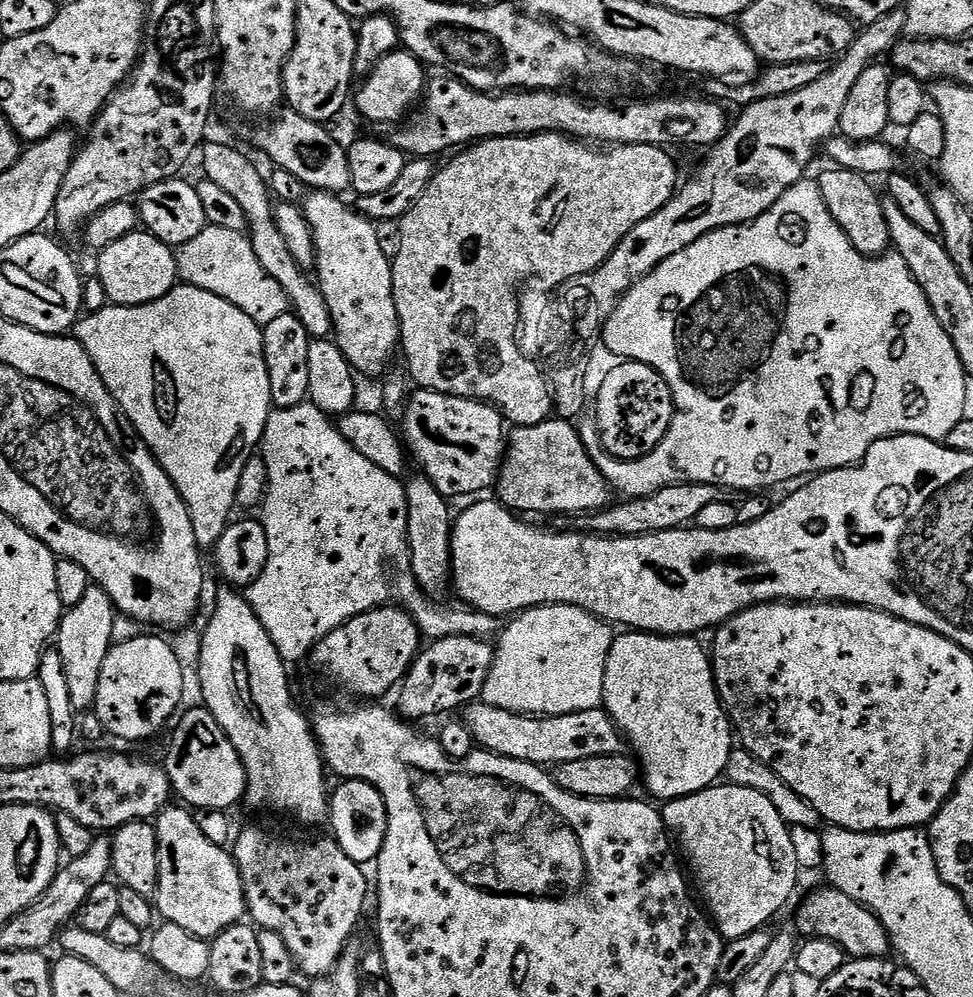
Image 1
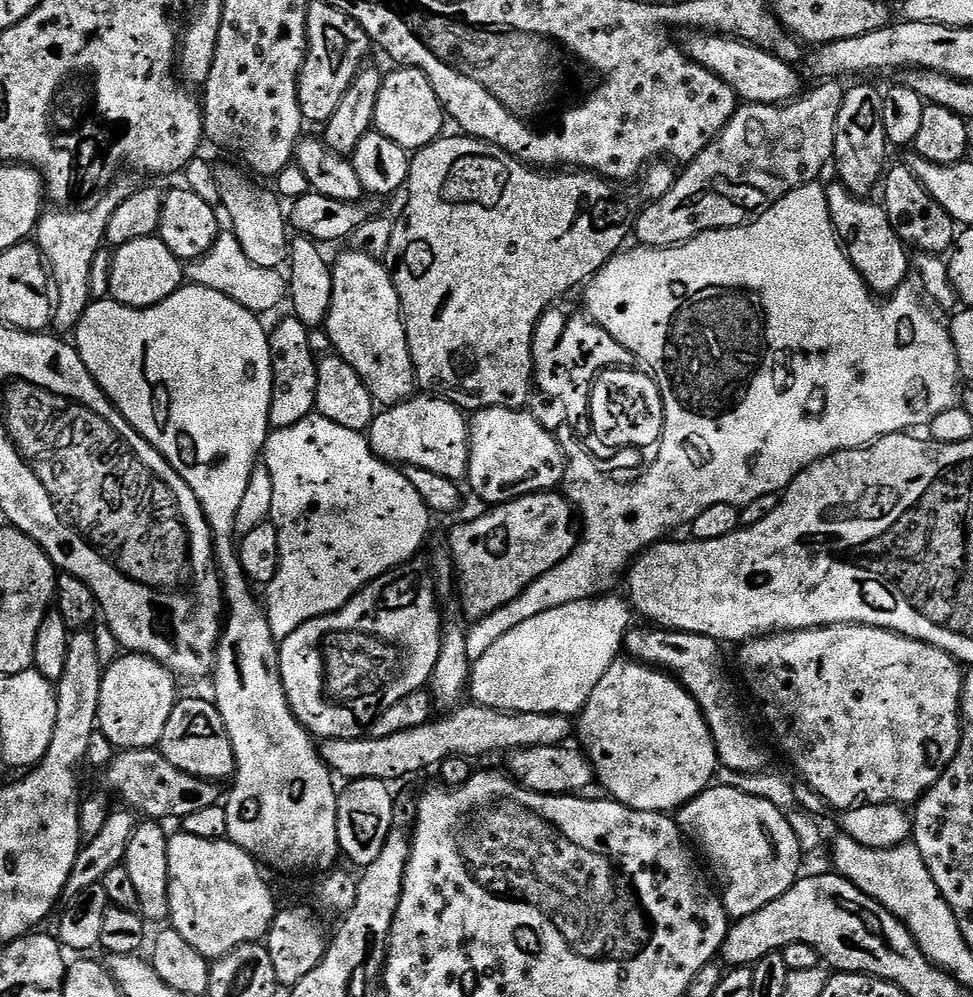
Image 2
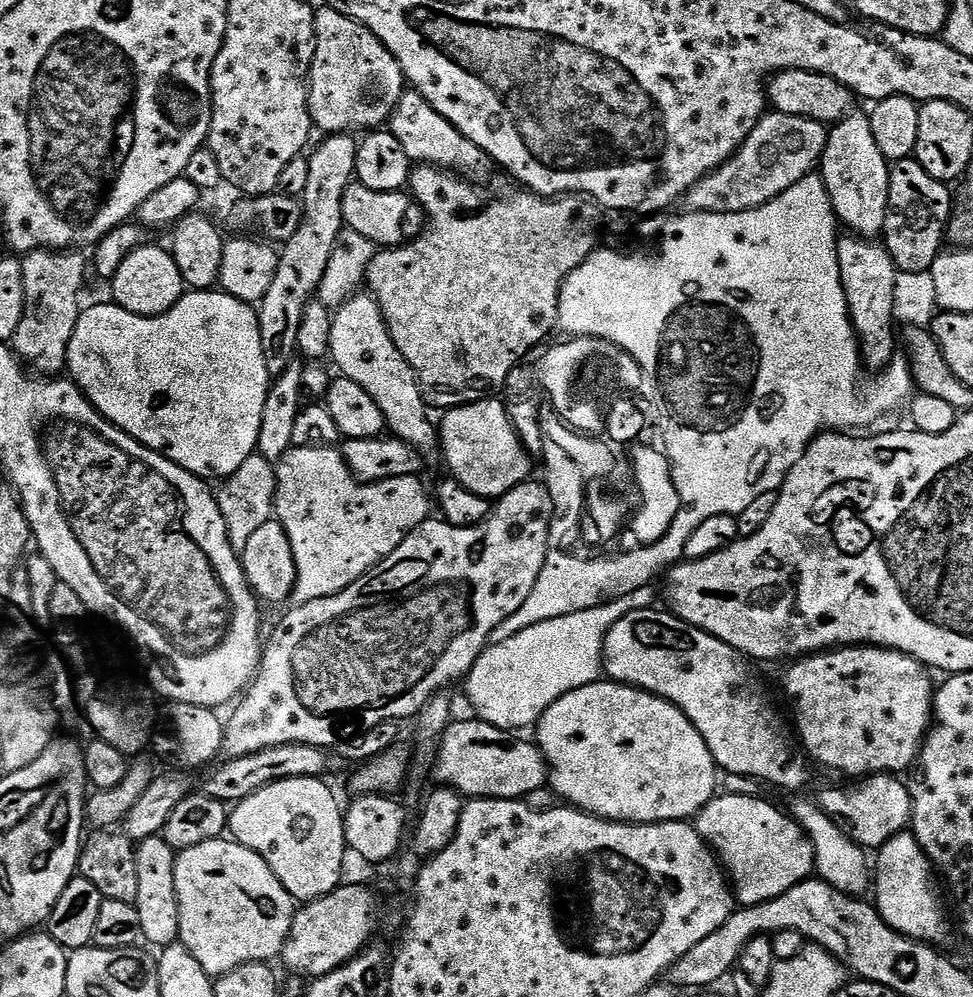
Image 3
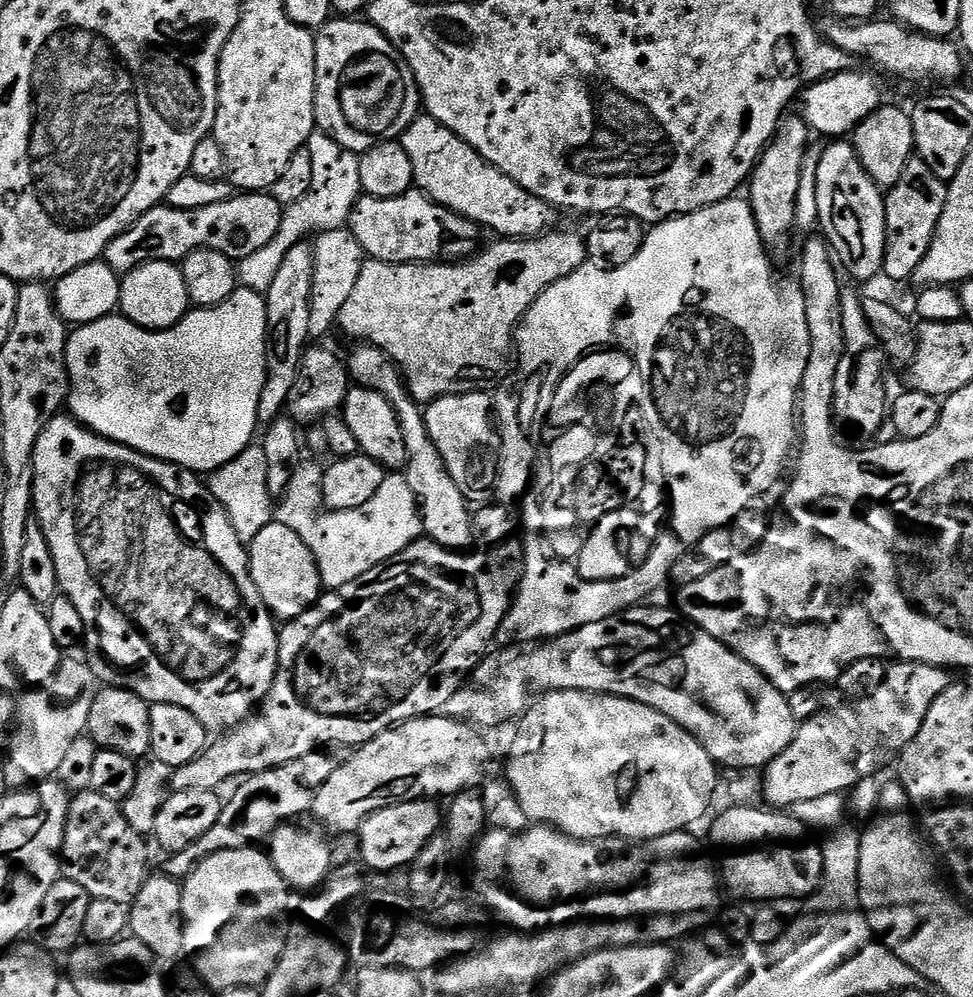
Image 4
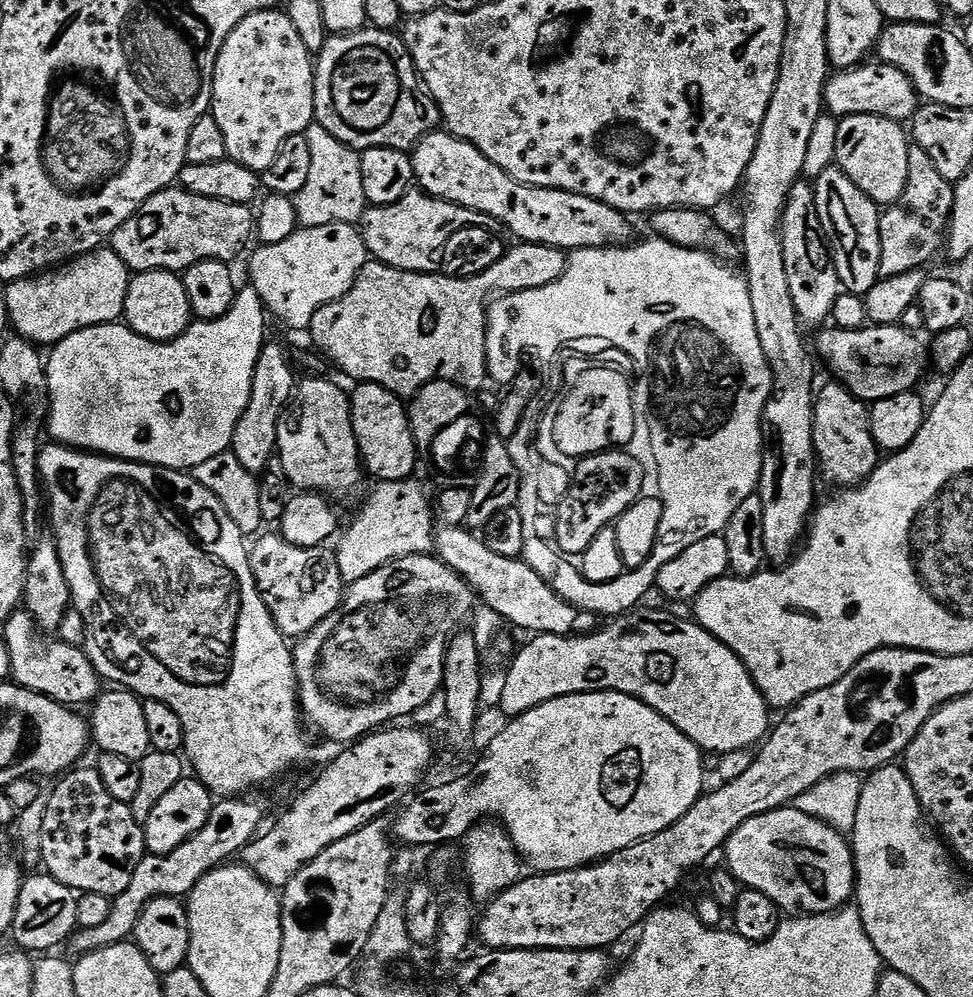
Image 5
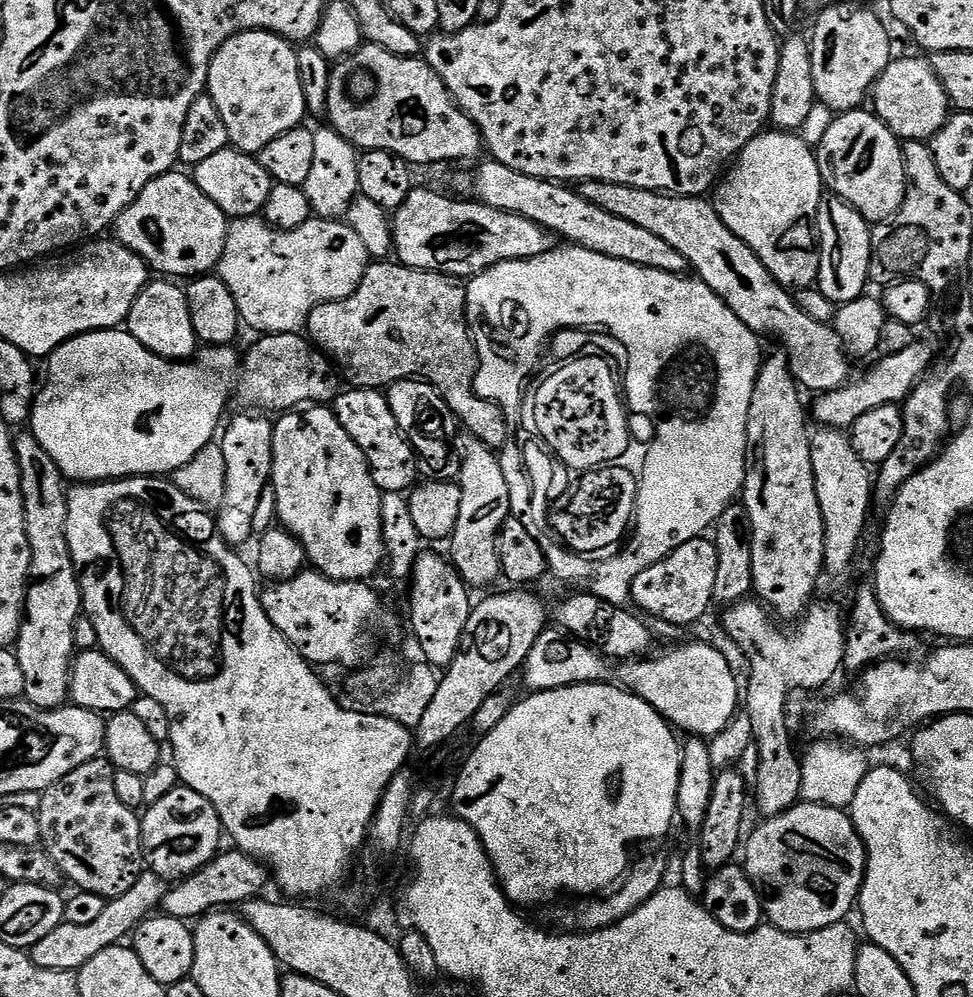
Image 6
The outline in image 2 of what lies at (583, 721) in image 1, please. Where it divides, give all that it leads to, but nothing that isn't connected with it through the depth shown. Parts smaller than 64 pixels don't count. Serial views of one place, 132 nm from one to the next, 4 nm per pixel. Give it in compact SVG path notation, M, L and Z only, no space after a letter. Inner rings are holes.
M464 702L422 726L398 730L398 734L386 734L386 738L374 738L371 734L365 734L358 738L325 740L319 745L318 751L329 769L337 777L345 776L345 781L393 782L392 780L400 780L403 776L412 776L423 768L435 769L451 756L477 758L476 756L484 756L487 752L507 754L518 748L564 744L571 732L573 735L574 724L566 716L503 712L484 708L475 702Z

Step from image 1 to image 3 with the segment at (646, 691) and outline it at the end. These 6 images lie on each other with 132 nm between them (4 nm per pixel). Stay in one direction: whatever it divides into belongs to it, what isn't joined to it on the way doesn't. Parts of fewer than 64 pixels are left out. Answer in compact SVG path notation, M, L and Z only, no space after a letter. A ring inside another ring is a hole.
M601 678L594 684L570 690L570 694L558 698L558 702L542 714L535 732L535 743L548 764L550 788L564 799L561 801L591 816L622 820L625 824L657 824L667 820L688 822L717 795L718 765L702 734L698 734L690 718L686 718L678 706L641 688Z

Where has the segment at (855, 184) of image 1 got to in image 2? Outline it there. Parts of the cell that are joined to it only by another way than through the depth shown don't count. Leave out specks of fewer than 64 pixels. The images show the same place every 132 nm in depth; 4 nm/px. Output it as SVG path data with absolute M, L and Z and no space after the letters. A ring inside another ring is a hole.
M833 182L824 192L828 213L836 231L836 239L848 255L848 261L858 270L858 274L876 294L891 294L897 288L905 287L904 280L910 276L909 249L898 238L894 226L890 226L888 214L879 203L871 204L871 199L855 196L846 186Z

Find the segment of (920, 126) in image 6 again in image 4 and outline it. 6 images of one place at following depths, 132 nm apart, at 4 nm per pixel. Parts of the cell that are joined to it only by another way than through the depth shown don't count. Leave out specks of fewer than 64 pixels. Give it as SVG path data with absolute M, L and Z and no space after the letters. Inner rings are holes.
M849 70L826 76L815 84L809 84L799 101L799 111L813 133L821 132L828 138L844 138L855 132L856 127L872 112L882 106L880 84L868 72Z

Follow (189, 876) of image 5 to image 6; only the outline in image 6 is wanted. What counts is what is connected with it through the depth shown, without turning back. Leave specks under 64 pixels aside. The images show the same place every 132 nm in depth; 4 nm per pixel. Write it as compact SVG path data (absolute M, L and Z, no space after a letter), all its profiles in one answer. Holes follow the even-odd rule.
M146 870L126 894L115 896L108 901L106 910L102 910L102 915L98 917L98 922L89 922L86 926L74 926L65 922L54 926L54 930L50 930L50 934L46 934L46 938L42 938L42 942L38 942L30 950L32 960L42 966L42 970L79 973L80 968L86 966L90 958L102 954L102 950L123 945L139 928L140 923L163 905L169 889L170 884L165 877Z

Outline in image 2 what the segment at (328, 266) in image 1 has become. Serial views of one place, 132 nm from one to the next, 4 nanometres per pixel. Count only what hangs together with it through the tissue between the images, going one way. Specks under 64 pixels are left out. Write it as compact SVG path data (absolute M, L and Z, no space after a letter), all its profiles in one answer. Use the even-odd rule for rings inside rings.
M347 250L332 264L332 301L326 321L328 340L333 344L335 355L340 356L362 378L366 390L370 390L373 401L380 406L400 404L417 391L416 371L412 365L410 346L404 329L404 317L400 311L398 290L392 281L392 273L377 257L367 256L355 250Z

